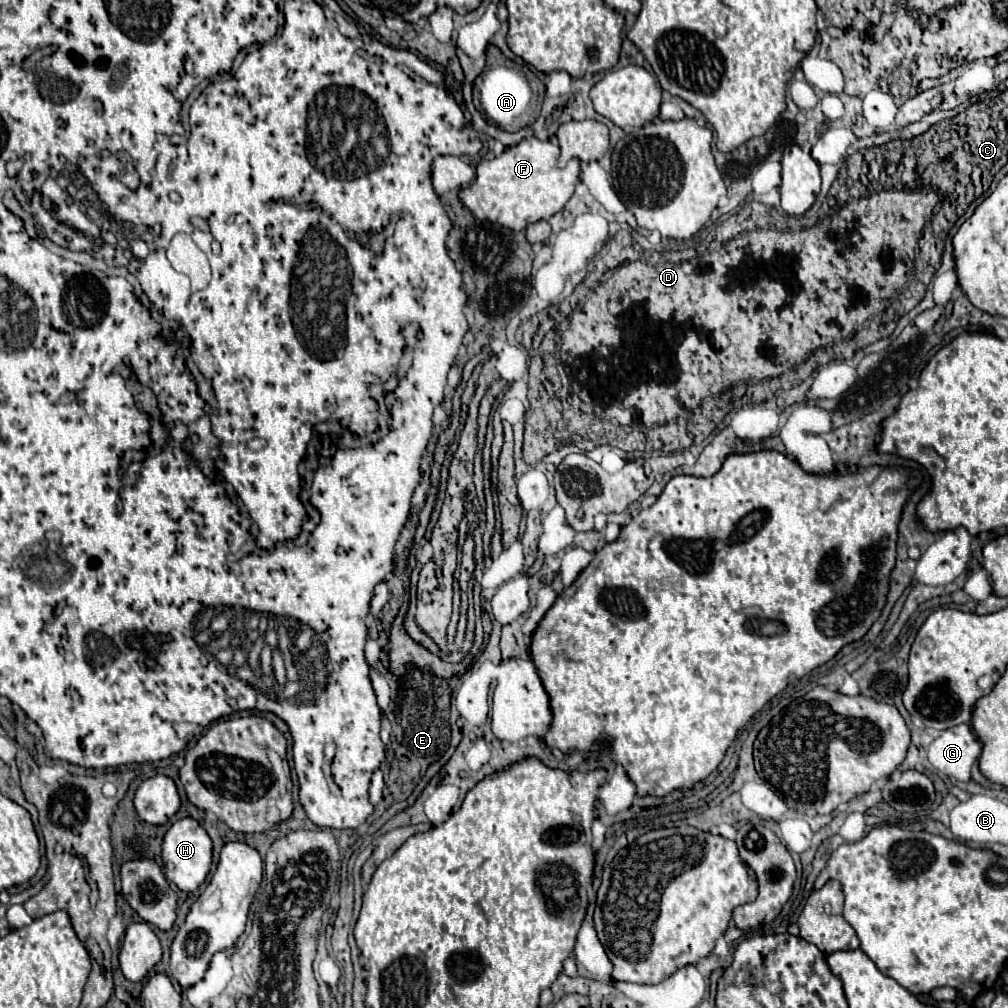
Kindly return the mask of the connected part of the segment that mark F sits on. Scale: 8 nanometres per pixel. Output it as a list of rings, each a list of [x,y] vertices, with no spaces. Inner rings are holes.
[[[534,136],[524,138],[516,146],[506,148],[494,160],[478,162],[476,164],[474,182],[470,186],[462,188],[458,198],[472,212],[474,218],[500,224],[504,228],[510,228],[512,232],[522,232],[528,224],[538,222],[538,220],[548,220],[550,216],[560,212],[564,208],[564,204],[570,200],[570,196],[574,194],[574,186],[578,184],[578,174],[580,174],[580,162],[578,160],[570,160],[564,168],[558,168],[556,166],[558,154],[560,154],[560,148],[556,144],[552,144],[550,140],[542,142],[542,140],[534,138]]]

